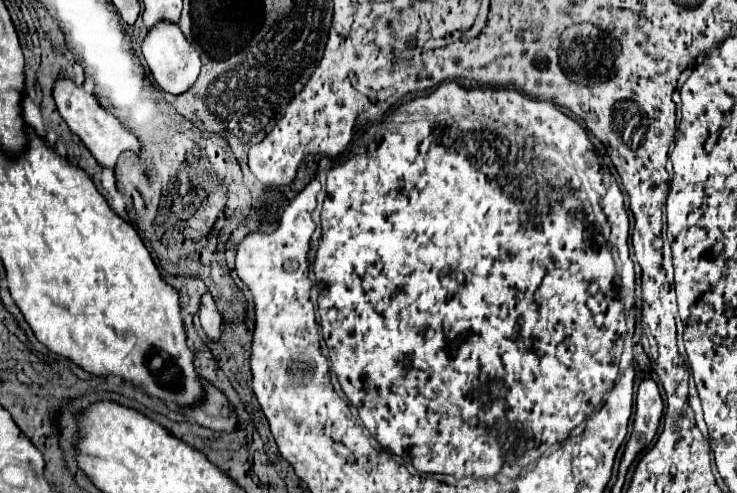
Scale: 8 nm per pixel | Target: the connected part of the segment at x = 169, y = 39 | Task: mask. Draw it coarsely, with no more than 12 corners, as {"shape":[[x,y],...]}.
{"shape":[[158,21],[142,55],[160,89],[184,93],[200,57],[178,25]]}

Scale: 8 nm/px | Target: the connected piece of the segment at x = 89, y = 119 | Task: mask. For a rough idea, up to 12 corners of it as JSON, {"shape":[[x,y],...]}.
{"shape":[[56,81],[54,101],[70,131],[114,169],[138,139],[92,93]]}

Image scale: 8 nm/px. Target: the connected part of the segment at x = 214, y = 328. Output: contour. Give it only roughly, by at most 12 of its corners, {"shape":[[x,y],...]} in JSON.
{"shape":[[210,293],[202,297],[200,323],[210,341],[220,341],[222,315]]}

